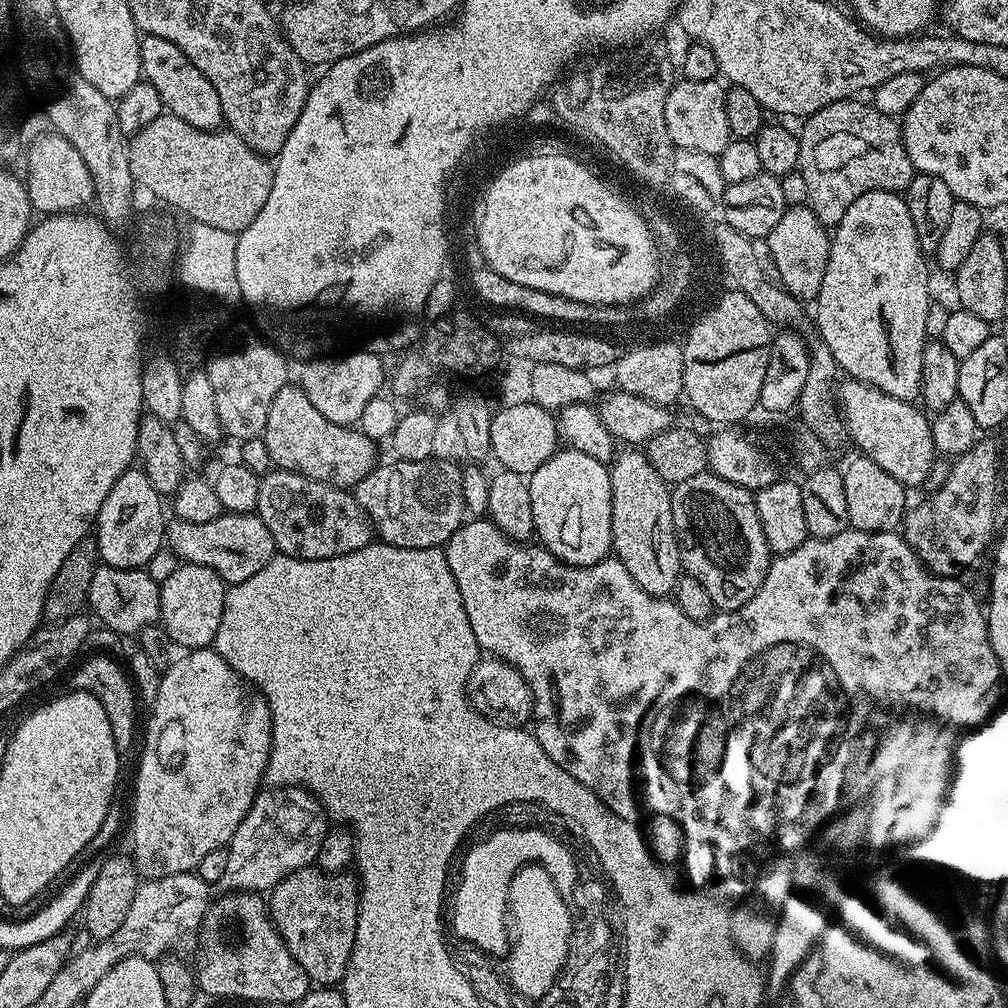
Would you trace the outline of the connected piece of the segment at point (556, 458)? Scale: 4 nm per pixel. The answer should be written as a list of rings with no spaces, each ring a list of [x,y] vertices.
[[[572,447],[557,450],[527,477],[533,511],[534,536],[554,553],[563,564],[590,566],[609,559],[612,552],[612,473],[609,465]]]

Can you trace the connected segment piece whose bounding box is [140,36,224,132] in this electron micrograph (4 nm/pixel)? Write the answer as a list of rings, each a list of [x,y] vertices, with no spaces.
[[[144,36],[140,42],[140,70],[143,79],[154,86],[154,90],[158,90],[169,113],[190,122],[191,126],[196,126],[199,130],[212,132],[224,124],[218,90],[214,90],[210,78],[206,78],[206,74],[202,74],[202,70],[198,70],[198,66],[186,58],[184,51],[174,46],[174,42],[166,42],[166,38],[157,36]]]

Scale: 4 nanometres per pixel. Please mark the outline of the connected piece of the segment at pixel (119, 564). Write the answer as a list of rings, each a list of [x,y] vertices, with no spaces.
[[[133,466],[120,475],[110,494],[106,494],[106,502],[102,502],[102,510],[96,515],[94,525],[96,549],[100,551],[103,563],[115,568],[144,568],[148,565],[150,558],[166,544],[166,519],[160,503],[161,494],[150,486],[150,478],[143,468]]]

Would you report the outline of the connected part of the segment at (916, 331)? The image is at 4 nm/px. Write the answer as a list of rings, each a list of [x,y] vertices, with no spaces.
[[[892,190],[867,192],[846,210],[842,222],[835,225],[828,250],[826,278],[814,301],[814,324],[819,339],[830,346],[836,367],[851,379],[861,380],[899,400],[915,401],[921,395],[922,358],[929,339],[926,316],[928,297],[928,260],[920,245],[920,235],[903,195]]]

